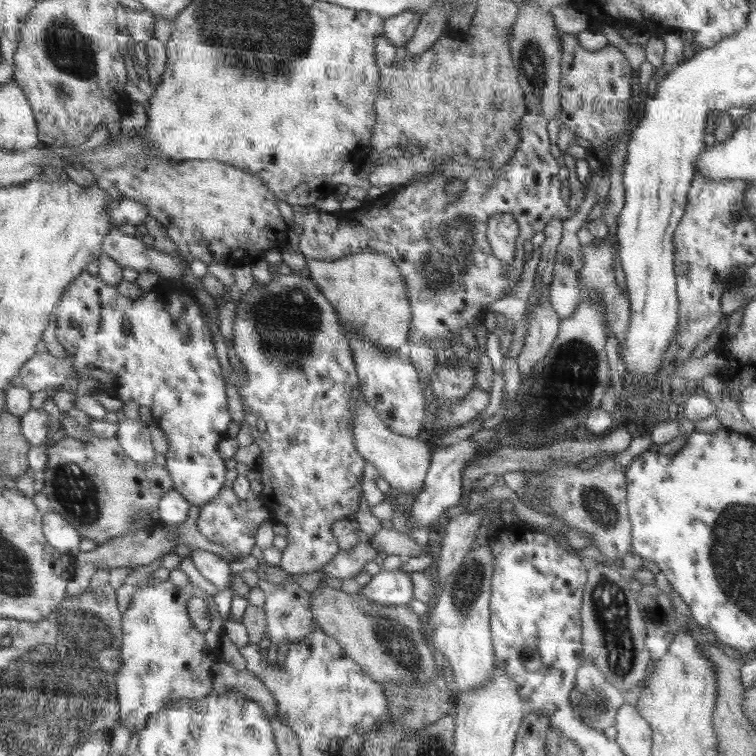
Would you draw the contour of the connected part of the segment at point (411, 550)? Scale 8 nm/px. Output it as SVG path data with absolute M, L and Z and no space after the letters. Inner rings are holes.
M394 529L378 530L372 538L371 548L373 550L384 551L386 555L397 555L398 557L405 559L408 557L418 557L426 555L425 546L417 544L414 539L406 533L398 532Z

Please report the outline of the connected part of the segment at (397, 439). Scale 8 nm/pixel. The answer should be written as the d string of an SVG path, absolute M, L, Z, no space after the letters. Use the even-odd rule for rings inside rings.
M364 396L362 400L356 402L356 406L357 418L353 434L361 456L366 458L366 462L376 467L379 477L388 482L391 487L401 493L417 496L425 488L425 479L432 462L429 438L404 437L390 430Z

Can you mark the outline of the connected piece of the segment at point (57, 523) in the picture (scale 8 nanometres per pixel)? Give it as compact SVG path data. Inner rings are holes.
M51 510L45 515L45 533L51 544L66 553L78 552L82 544L82 533L64 517Z

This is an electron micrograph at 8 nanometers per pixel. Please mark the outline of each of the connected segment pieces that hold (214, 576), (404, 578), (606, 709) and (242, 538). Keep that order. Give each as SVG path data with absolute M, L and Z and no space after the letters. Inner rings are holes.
M192 549L193 554L190 559L194 562L200 574L209 580L221 592L230 587L230 562L222 559L216 554L201 550Z
M400 568L391 571L381 569L357 592L382 605L408 605L416 597L413 577Z
M588 659L577 672L577 684L570 699L581 720L602 733L614 726L617 712L625 703L624 693L608 683L605 673Z
M222 488L217 497L212 498L208 504L200 509L200 514L196 522L198 531L208 540L224 546L225 550L232 553L234 558L248 557L254 548L254 534L262 524L264 518L268 518L268 510L262 508L259 498L250 497L241 500L232 488Z

